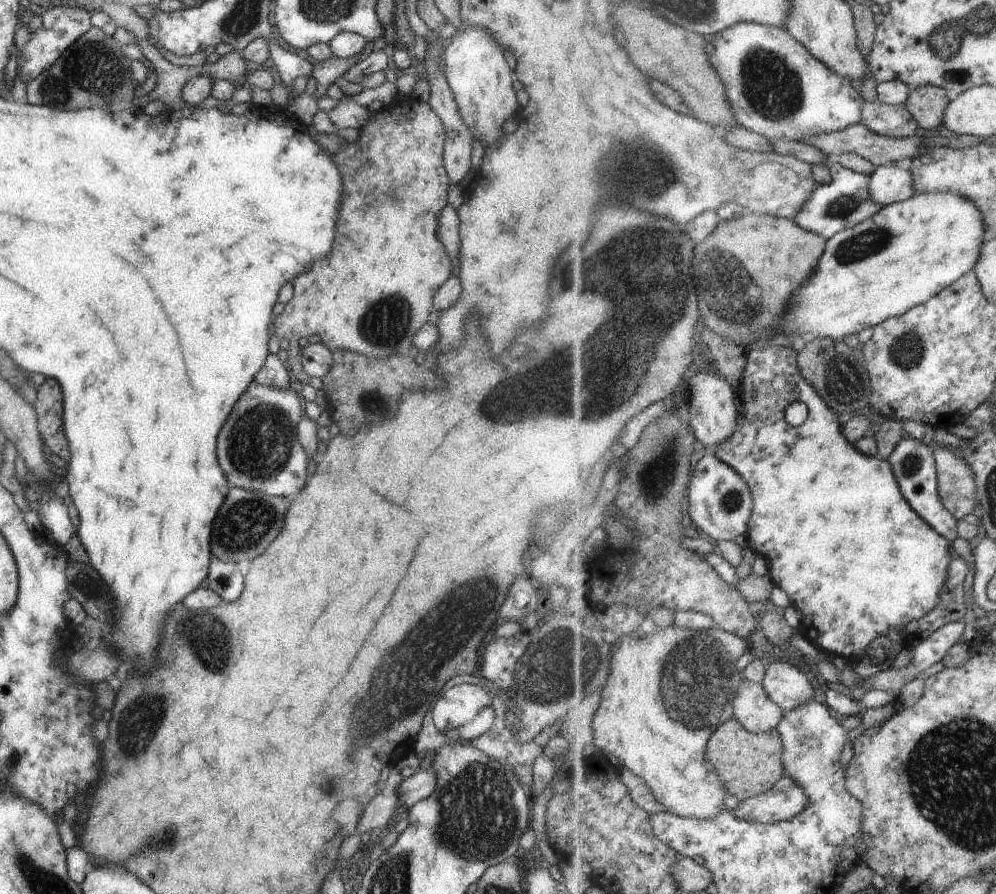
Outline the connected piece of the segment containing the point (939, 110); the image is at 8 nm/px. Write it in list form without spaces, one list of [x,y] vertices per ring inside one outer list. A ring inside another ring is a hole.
[[[937,86],[913,88],[906,108],[913,114],[922,130],[932,131],[946,122],[947,110],[953,96]]]

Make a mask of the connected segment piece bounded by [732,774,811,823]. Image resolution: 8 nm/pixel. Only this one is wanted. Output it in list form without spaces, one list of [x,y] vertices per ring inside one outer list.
[[[786,774],[773,790],[751,800],[739,801],[732,812],[747,822],[779,823],[803,814],[807,806],[811,806],[811,800],[803,786]]]

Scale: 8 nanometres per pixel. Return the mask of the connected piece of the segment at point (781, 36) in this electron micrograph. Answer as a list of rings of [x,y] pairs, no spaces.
[[[743,22],[743,24],[731,26],[729,30],[723,30],[722,33],[715,34],[711,44],[714,46],[714,52],[710,55],[711,62],[714,63],[715,70],[718,71],[719,76],[721,76],[721,79],[725,82],[727,98],[730,99],[731,104],[733,104],[733,107],[735,108],[737,122],[744,128],[751,130],[751,132],[765,136],[771,141],[785,138],[785,140],[795,140],[795,142],[805,143],[805,140],[811,138],[811,136],[833,134],[839,132],[839,130],[846,130],[849,127],[853,127],[863,122],[862,107],[863,102],[866,101],[863,100],[859,88],[853,86],[853,82],[851,82],[849,78],[839,76],[839,74],[831,70],[829,66],[825,66],[823,62],[819,62],[819,60],[815,58],[815,56],[811,54],[798,39],[795,39],[791,34],[788,34],[787,30],[775,28],[773,26],[765,26],[765,24],[762,23]]]

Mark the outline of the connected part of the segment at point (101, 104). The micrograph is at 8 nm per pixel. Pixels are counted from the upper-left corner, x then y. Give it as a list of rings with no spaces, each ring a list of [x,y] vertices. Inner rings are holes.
[[[90,27],[82,36],[79,36],[57,61],[45,68],[38,76],[25,83],[27,96],[25,100],[31,105],[46,105],[54,110],[78,110],[99,108],[109,113],[131,109],[134,98],[134,88],[137,85],[131,77],[129,69],[131,60],[122,56],[119,44],[111,35],[105,35],[100,29]]]

